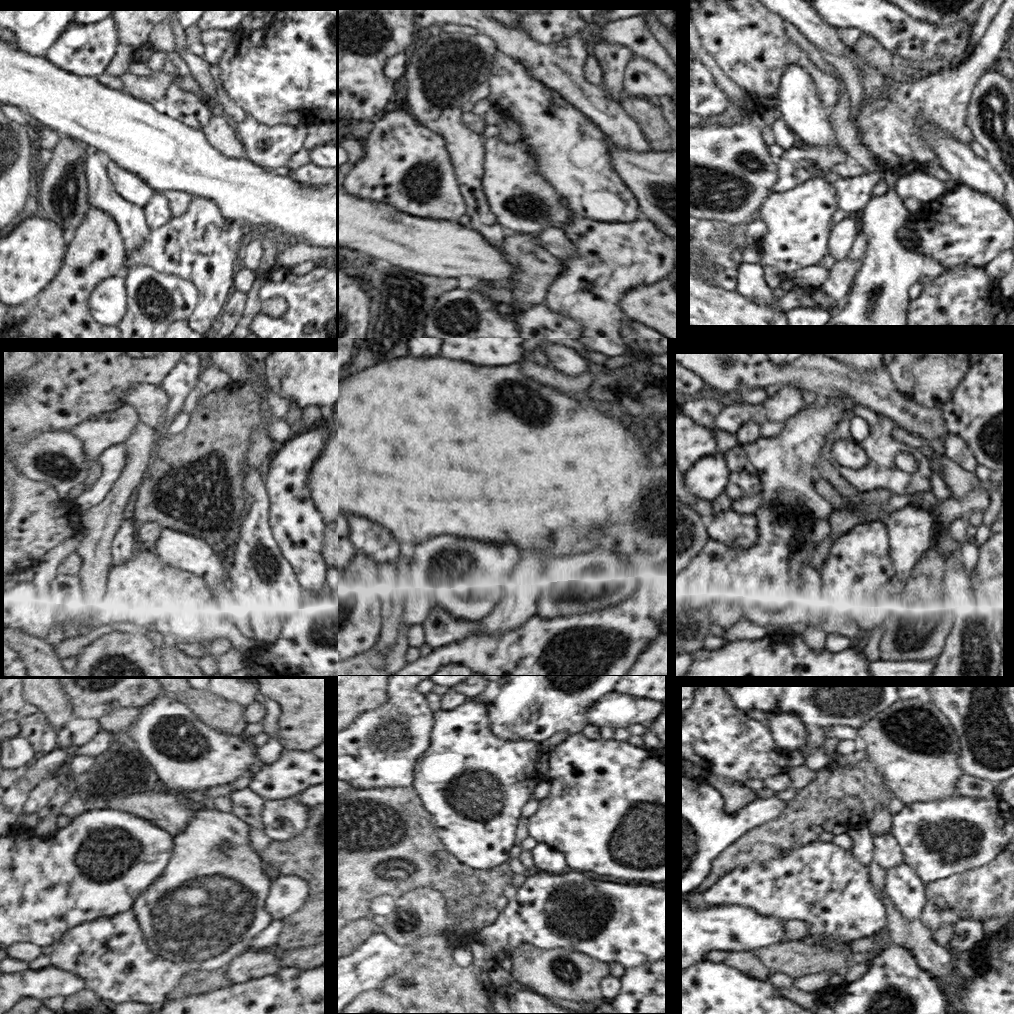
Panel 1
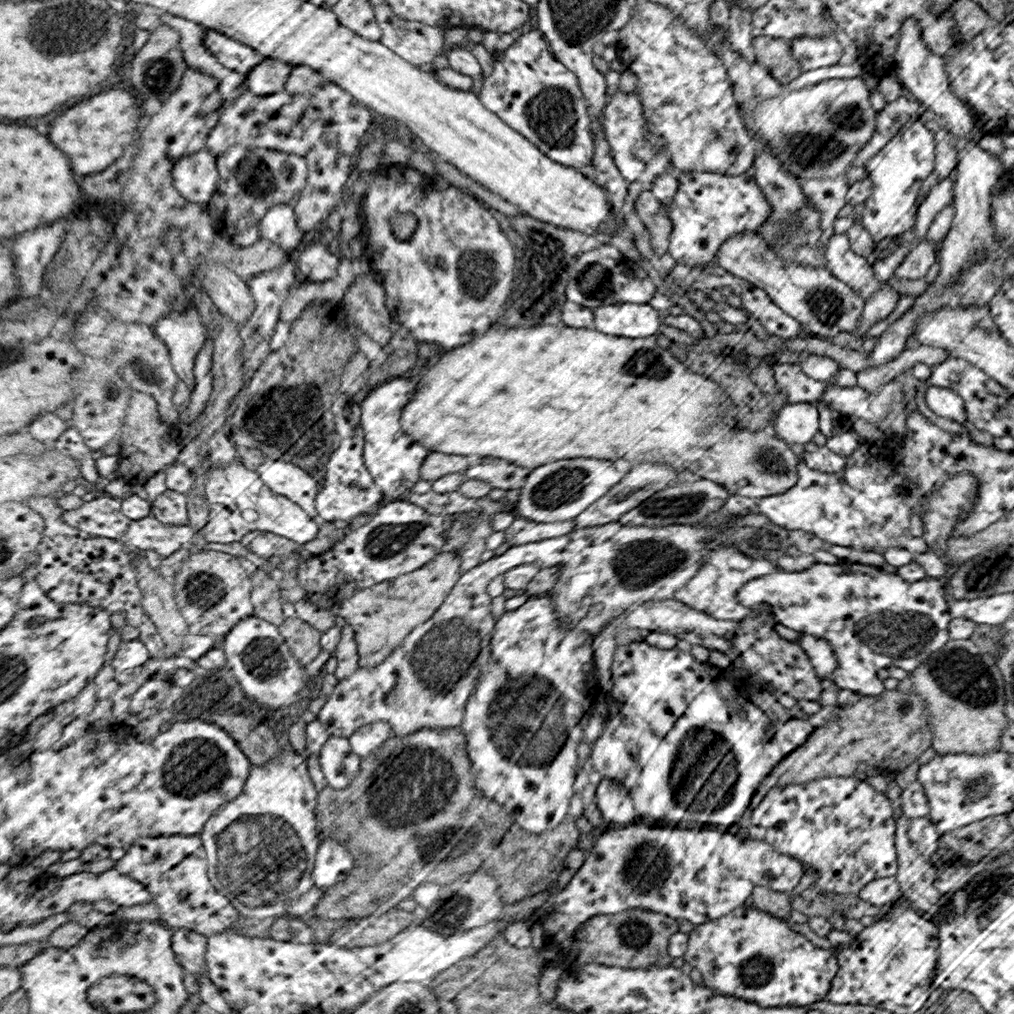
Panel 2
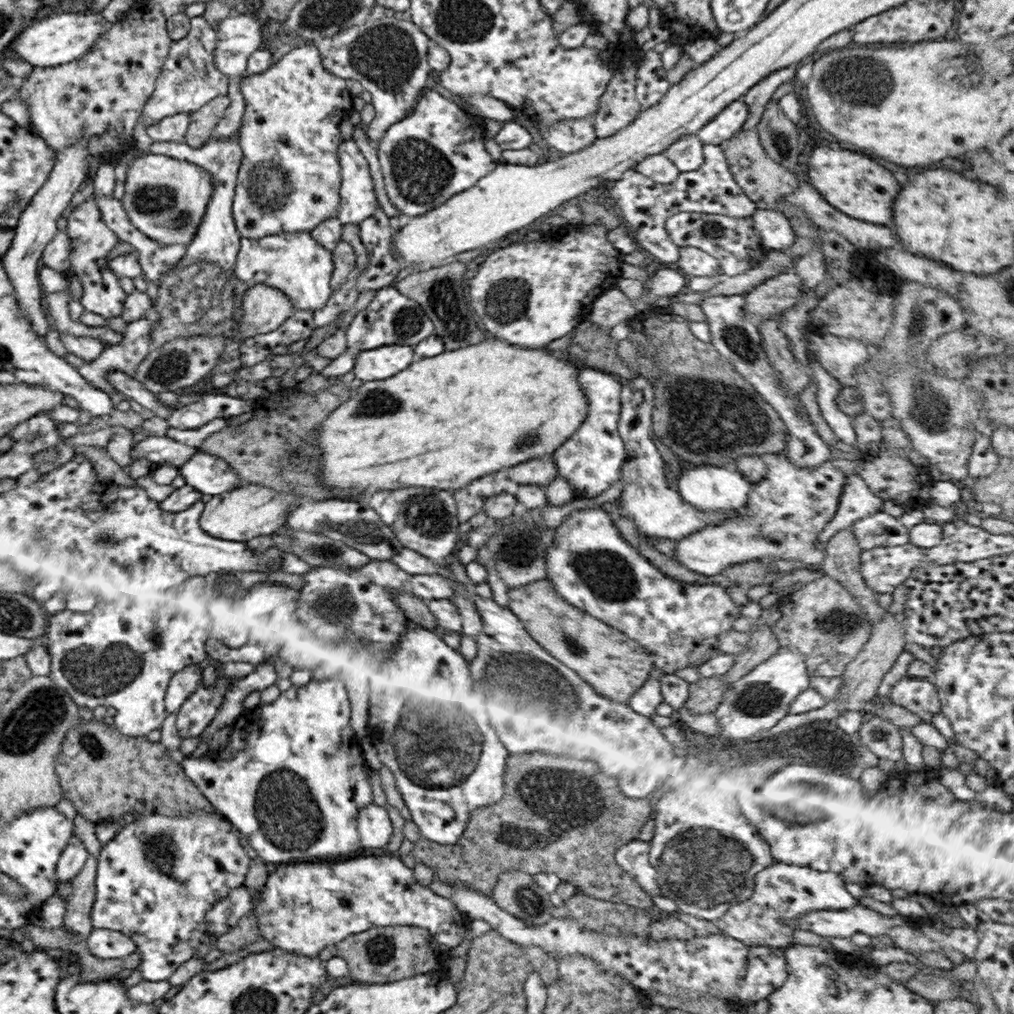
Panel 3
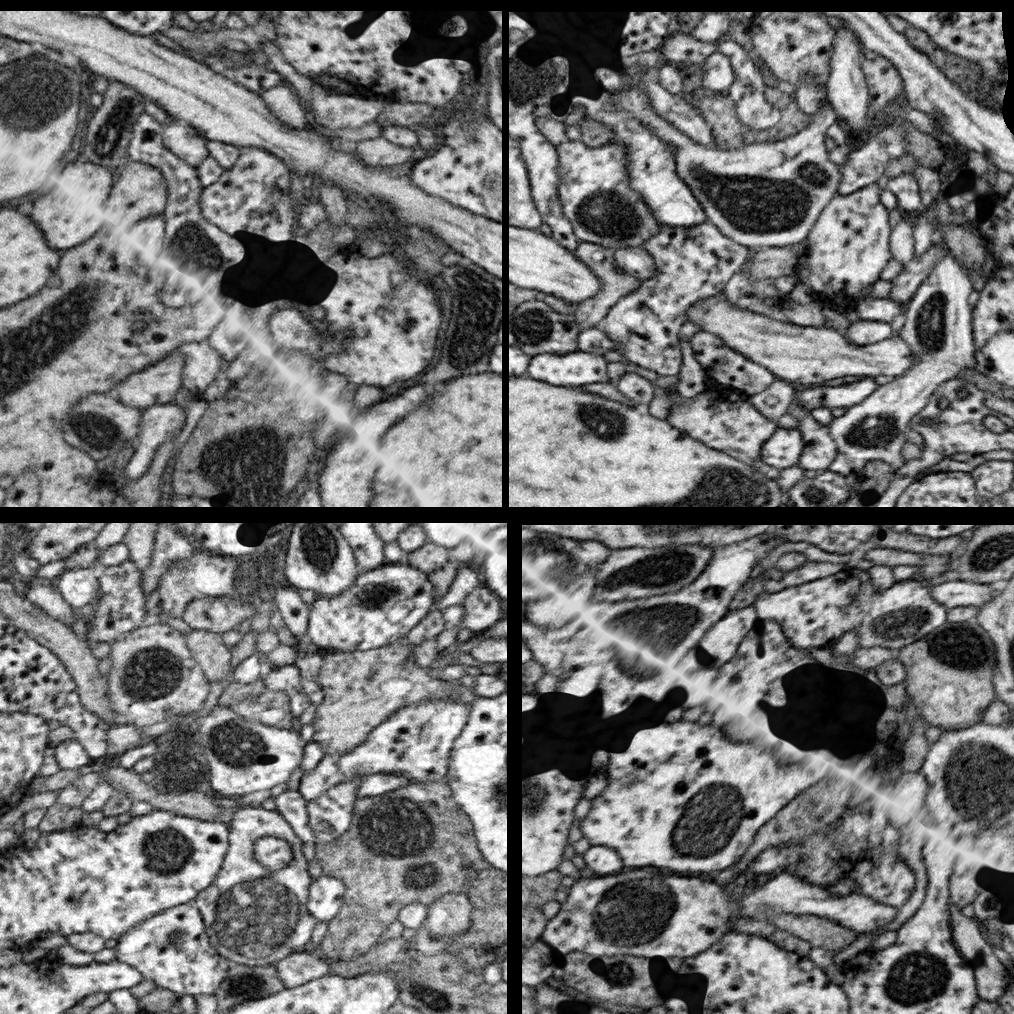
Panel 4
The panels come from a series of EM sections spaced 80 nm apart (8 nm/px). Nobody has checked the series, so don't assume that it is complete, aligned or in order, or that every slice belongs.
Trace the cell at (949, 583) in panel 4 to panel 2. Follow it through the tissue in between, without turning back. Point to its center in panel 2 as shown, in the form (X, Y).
(993, 611)

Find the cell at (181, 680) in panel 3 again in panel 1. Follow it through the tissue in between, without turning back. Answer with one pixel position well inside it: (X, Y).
(787, 728)

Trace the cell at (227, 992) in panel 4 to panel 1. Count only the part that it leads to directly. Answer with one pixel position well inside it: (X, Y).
(196, 983)

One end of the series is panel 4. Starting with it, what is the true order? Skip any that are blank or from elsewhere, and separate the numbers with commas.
4, 1, 2, 3

